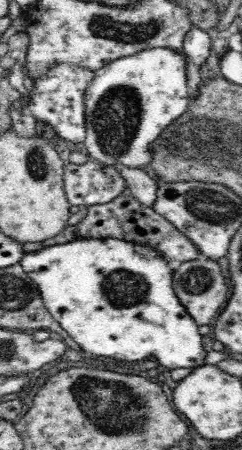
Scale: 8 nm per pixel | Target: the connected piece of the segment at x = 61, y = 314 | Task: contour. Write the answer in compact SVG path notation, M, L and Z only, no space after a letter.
M75 239L66 244L24 251L19 264L35 283L46 310L83 352L126 362L154 359L168 369L195 369L207 364L199 327L172 290L174 265L158 257L153 250L116 239Z

